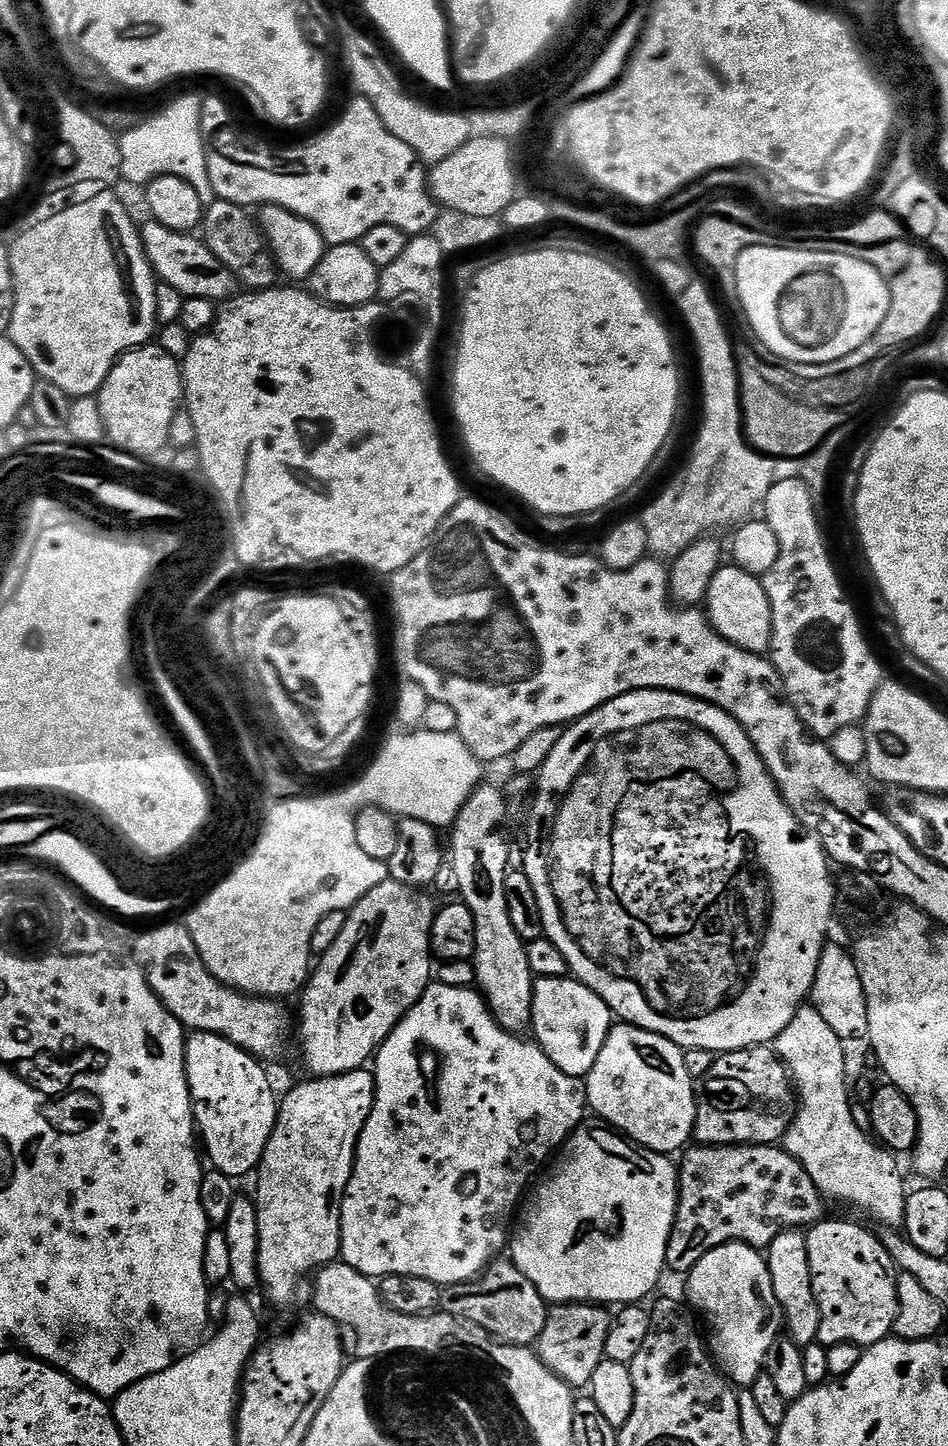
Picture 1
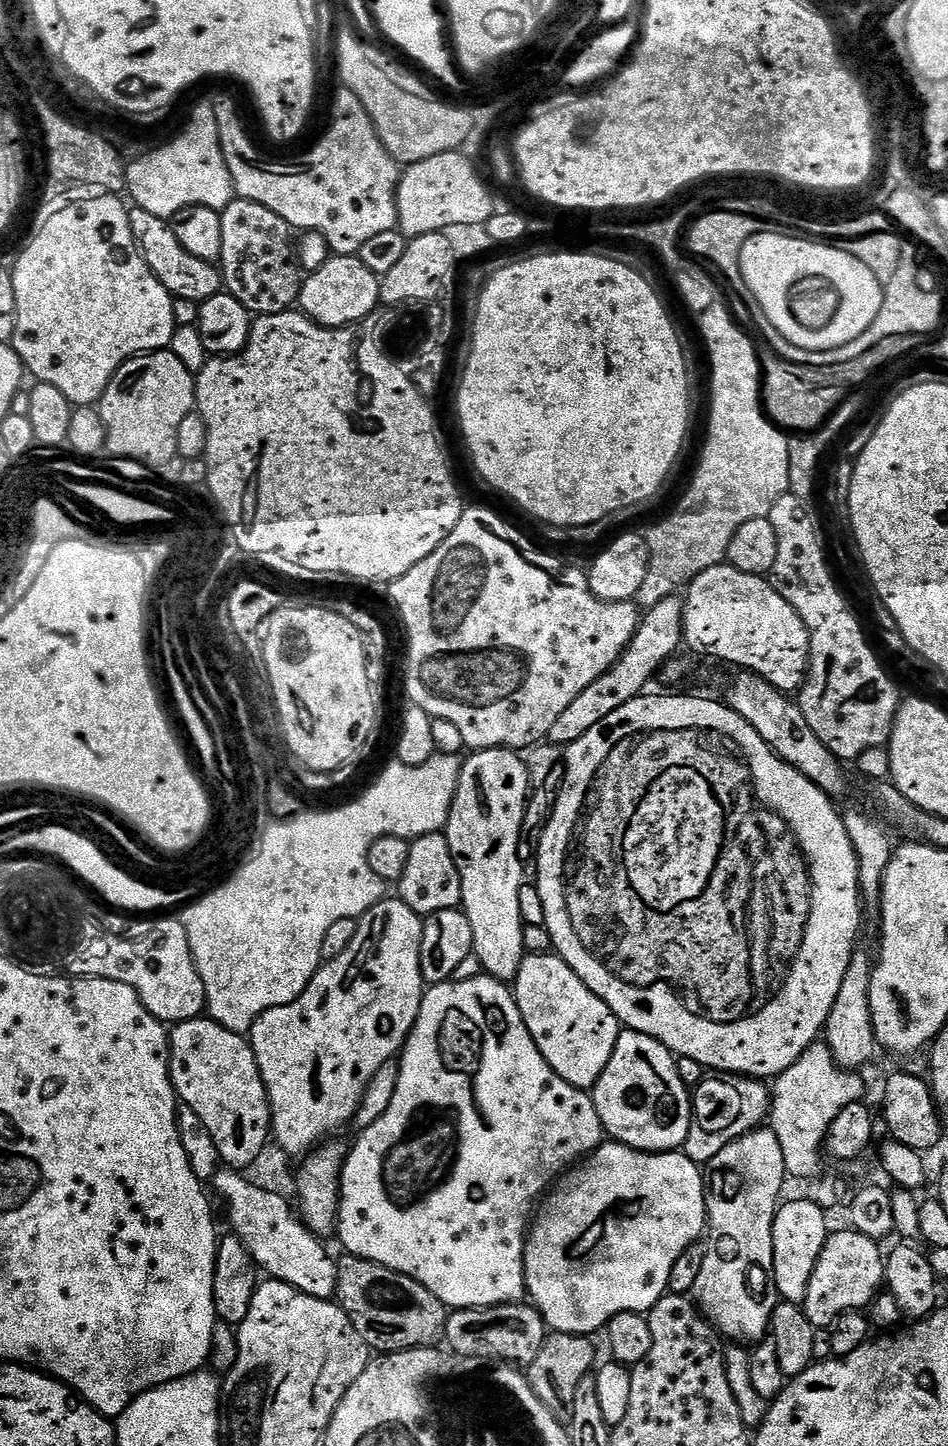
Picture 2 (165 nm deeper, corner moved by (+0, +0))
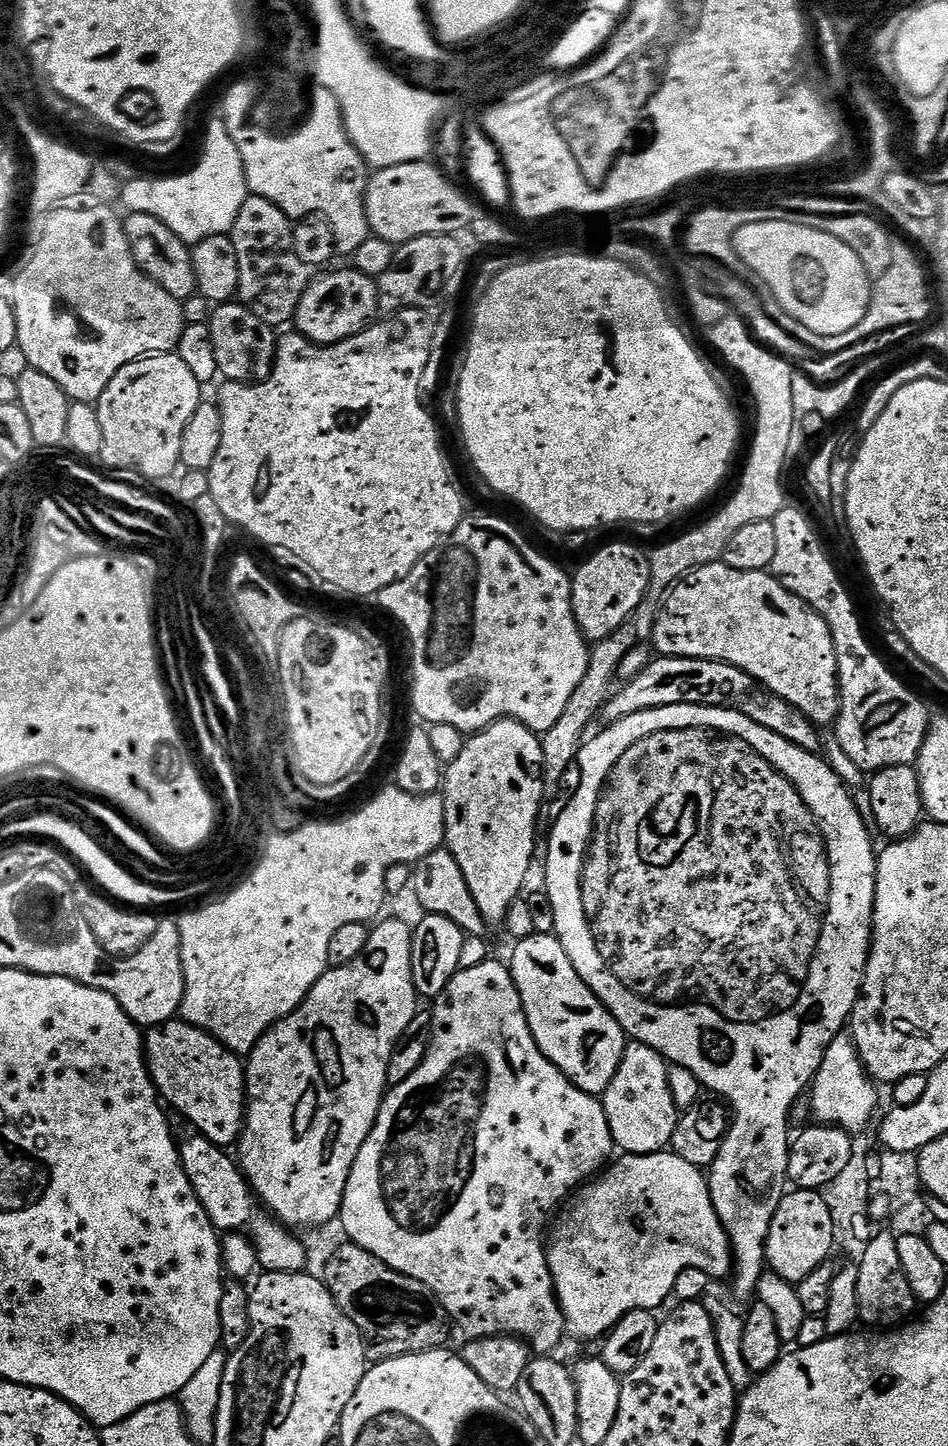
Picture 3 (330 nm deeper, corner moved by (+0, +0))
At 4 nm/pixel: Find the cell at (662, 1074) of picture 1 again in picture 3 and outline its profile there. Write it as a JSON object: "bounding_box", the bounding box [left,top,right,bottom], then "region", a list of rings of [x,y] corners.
{"bounding_box":[602,1043,701,1156],"region":[[[629,1043],[610,1086],[602,1094],[613,1145],[621,1153],[634,1156],[649,1156],[651,1152],[667,1149],[678,1127],[676,1104],[680,1110],[695,1108],[701,1099],[700,1092],[700,1080],[690,1070],[677,1064],[669,1067],[664,1057],[650,1046]]]}

